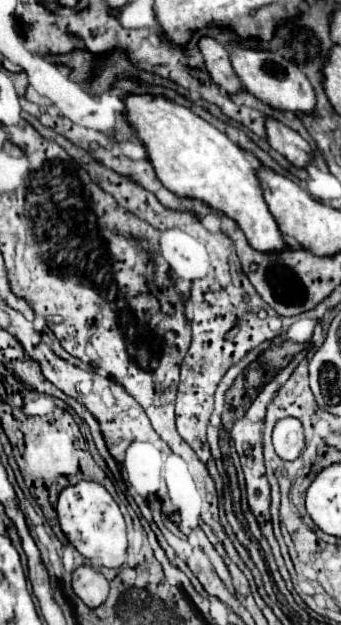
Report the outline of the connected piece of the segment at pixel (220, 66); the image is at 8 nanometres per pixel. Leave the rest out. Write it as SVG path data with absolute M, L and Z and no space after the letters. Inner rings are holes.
M203 37L199 41L199 47L201 47L201 53L203 53L205 63L207 63L207 71L211 73L213 81L221 89L225 89L229 95L241 93L243 85L241 85L237 73L231 67L229 51L223 45L219 45L215 39L211 39L211 37Z

